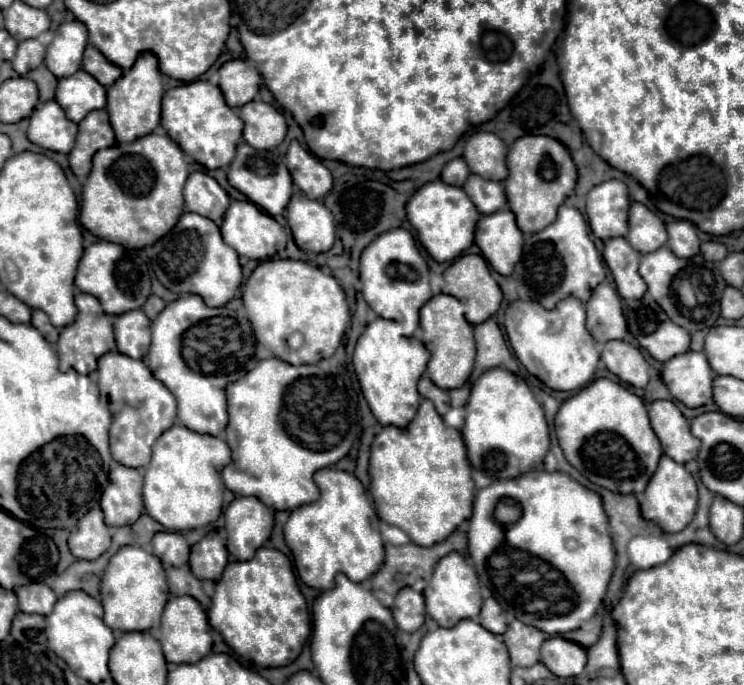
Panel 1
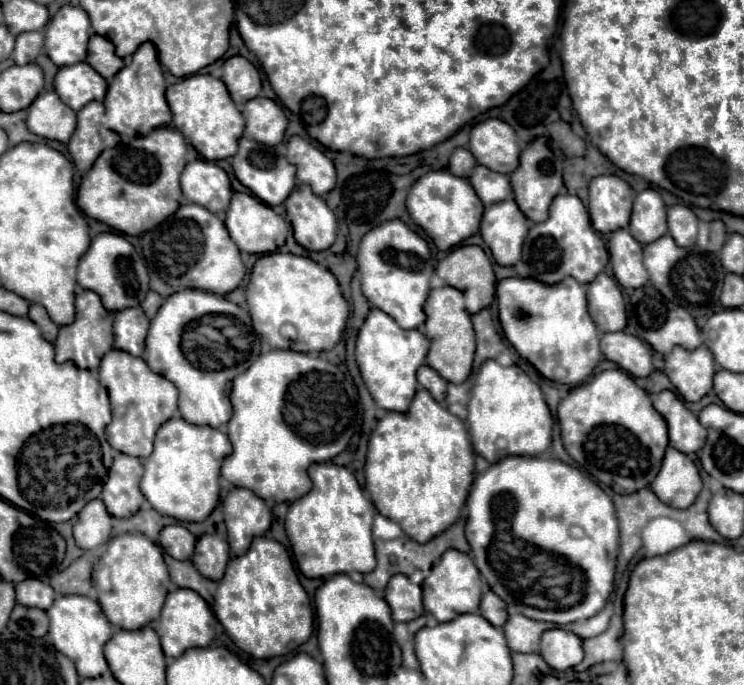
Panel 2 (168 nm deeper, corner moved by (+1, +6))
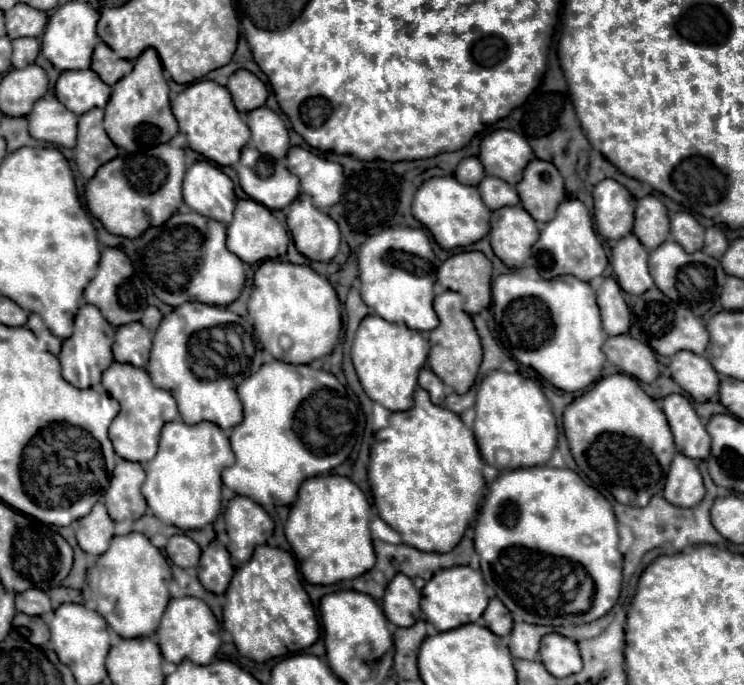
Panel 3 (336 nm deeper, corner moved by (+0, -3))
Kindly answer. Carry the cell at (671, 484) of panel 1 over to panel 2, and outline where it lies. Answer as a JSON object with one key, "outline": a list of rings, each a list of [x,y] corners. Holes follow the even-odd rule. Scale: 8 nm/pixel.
{"outline":[[[668,447],[660,473],[650,489],[662,503],[676,509],[688,509],[702,489],[702,479],[696,465],[684,453]]]}

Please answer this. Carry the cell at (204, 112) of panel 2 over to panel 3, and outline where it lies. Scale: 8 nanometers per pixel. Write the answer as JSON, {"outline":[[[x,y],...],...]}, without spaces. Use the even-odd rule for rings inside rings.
{"outline":[[[213,80],[193,82],[181,94],[177,94],[171,108],[179,122],[179,130],[187,136],[189,146],[195,152],[219,166],[231,166],[239,160],[241,148],[249,142],[249,128],[233,106],[231,94],[225,86],[219,86]]]}

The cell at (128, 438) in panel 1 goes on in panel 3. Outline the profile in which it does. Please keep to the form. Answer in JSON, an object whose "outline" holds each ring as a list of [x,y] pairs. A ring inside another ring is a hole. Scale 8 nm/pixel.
{"outline":[[[113,362],[103,372],[103,388],[121,404],[121,412],[117,414],[117,418],[109,428],[109,438],[113,442],[115,452],[131,462],[151,460],[157,454],[157,442],[163,424],[179,418],[173,396],[157,388],[143,368],[133,368],[131,364],[121,364],[121,362]]]}

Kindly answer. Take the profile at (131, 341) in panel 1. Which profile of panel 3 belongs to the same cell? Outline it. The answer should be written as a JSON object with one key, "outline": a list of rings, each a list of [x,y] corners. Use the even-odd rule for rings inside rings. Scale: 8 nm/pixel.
{"outline":[[[125,324],[117,328],[113,356],[117,362],[143,366],[149,360],[153,334],[143,324]]]}

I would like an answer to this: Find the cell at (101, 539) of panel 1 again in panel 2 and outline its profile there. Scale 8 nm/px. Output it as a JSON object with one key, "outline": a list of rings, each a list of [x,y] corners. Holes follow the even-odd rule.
{"outline":[[[92,499],[78,513],[78,521],[74,523],[74,541],[80,549],[96,549],[98,545],[110,539],[112,517],[108,515],[104,503],[100,499]]]}

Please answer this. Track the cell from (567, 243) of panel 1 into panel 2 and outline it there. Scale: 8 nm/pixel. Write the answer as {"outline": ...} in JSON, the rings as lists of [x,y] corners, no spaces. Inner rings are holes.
{"outline":[[[556,195],[550,205],[548,219],[530,227],[522,249],[522,277],[534,277],[546,285],[556,285],[564,277],[574,277],[578,283],[592,283],[608,263],[604,241],[596,235],[588,211],[576,195]]]}

